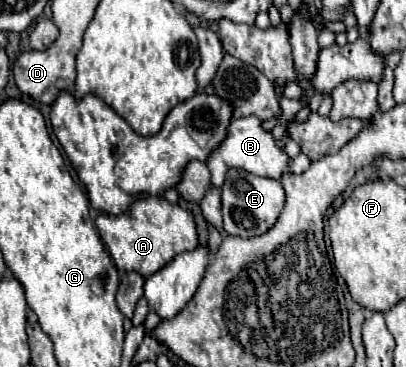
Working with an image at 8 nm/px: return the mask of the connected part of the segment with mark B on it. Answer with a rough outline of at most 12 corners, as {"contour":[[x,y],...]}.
{"contour":[[256,115],[234,119],[206,161],[212,185],[230,167],[280,179],[290,157]]}

